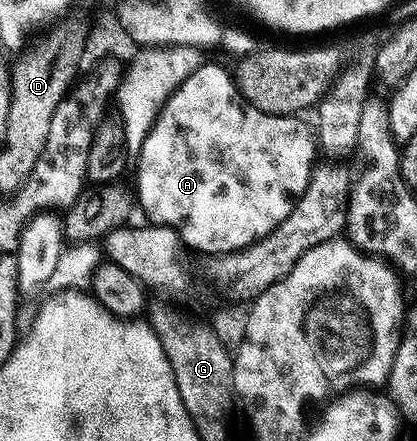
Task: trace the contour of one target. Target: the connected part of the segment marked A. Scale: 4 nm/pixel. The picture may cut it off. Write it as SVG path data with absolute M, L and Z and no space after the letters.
M205 63L180 84L172 97L163 107L162 112L156 117L156 122L152 124L152 130L146 135L146 143L142 143L136 165L136 185L134 184L134 193L138 198L138 205L144 208L144 213L149 222L153 225L165 225L168 229L176 232L177 238L184 241L192 249L197 249L200 255L219 255L222 253L236 253L240 249L245 249L248 245L253 245L255 241L261 241L270 231L274 231L290 215L290 211L296 206L296 200L306 191L308 180L312 174L318 158L318 141L314 136L313 130L308 130L308 125L299 116L279 117L258 111L252 105L245 101L239 89L236 88L236 82L233 74L228 73L220 65Z

